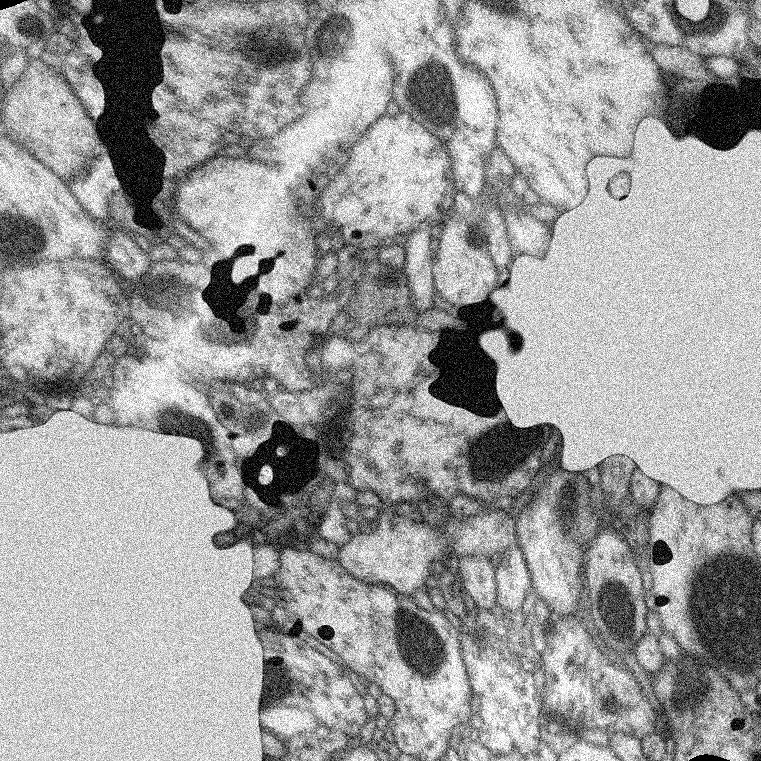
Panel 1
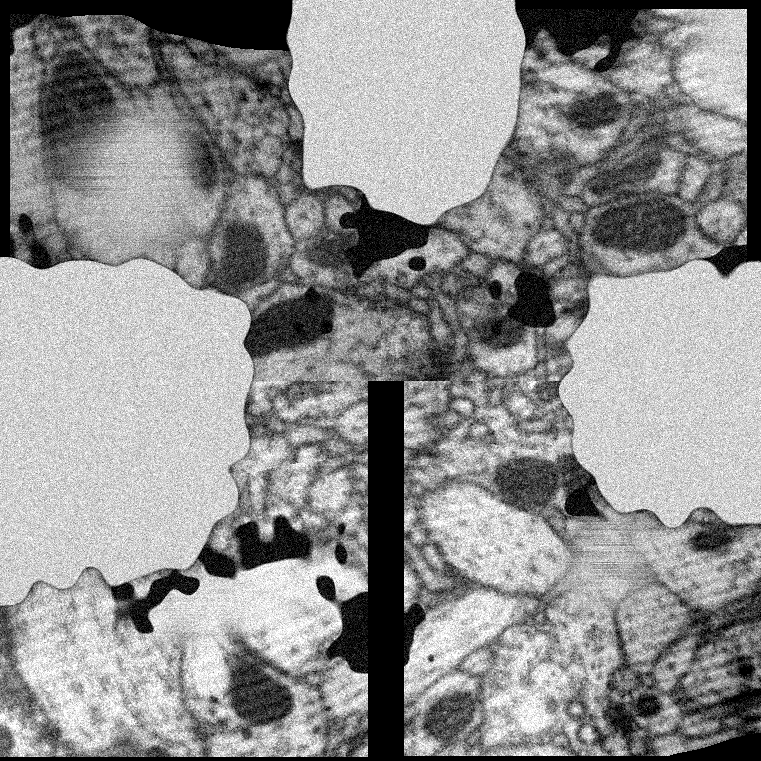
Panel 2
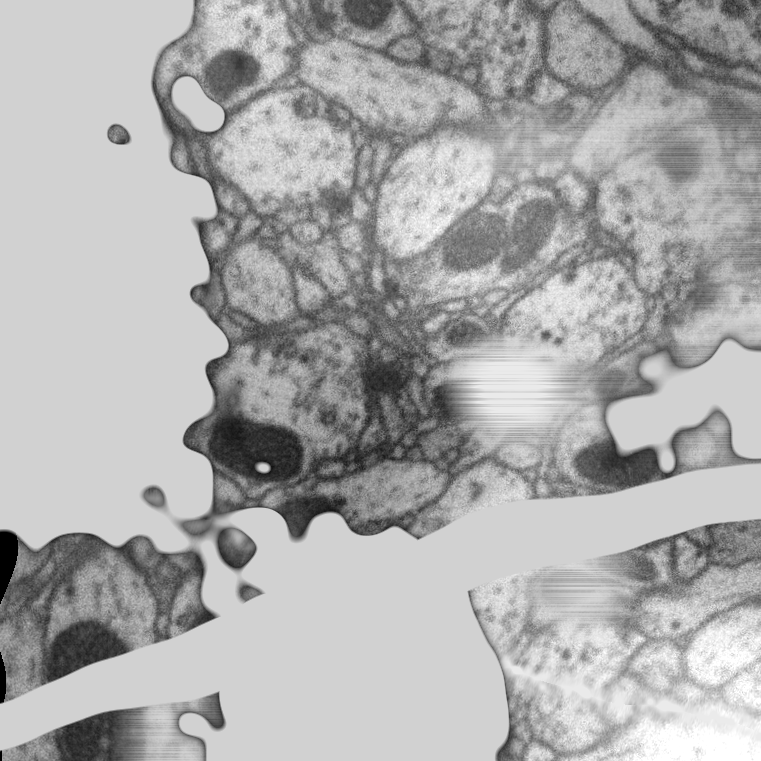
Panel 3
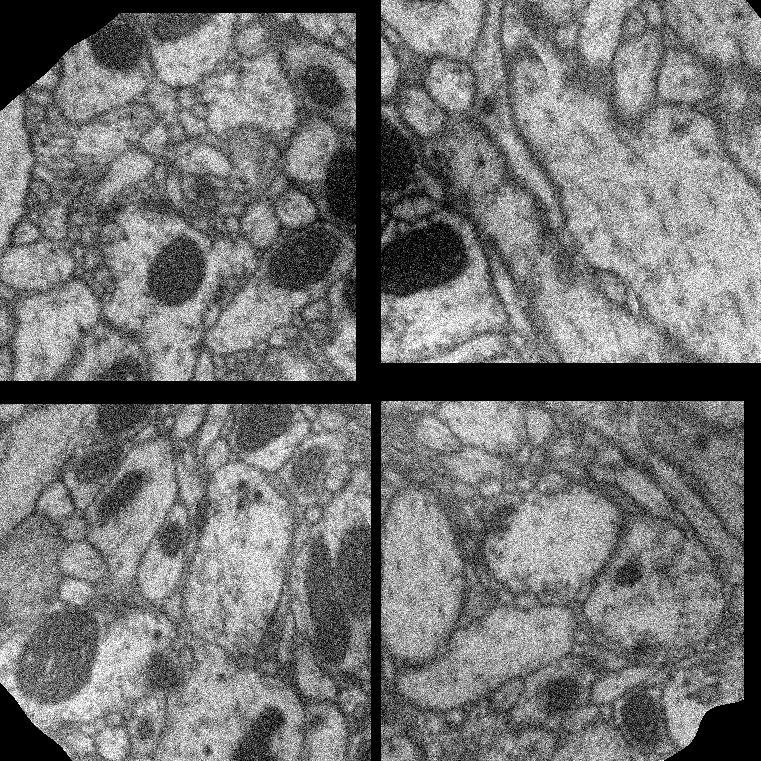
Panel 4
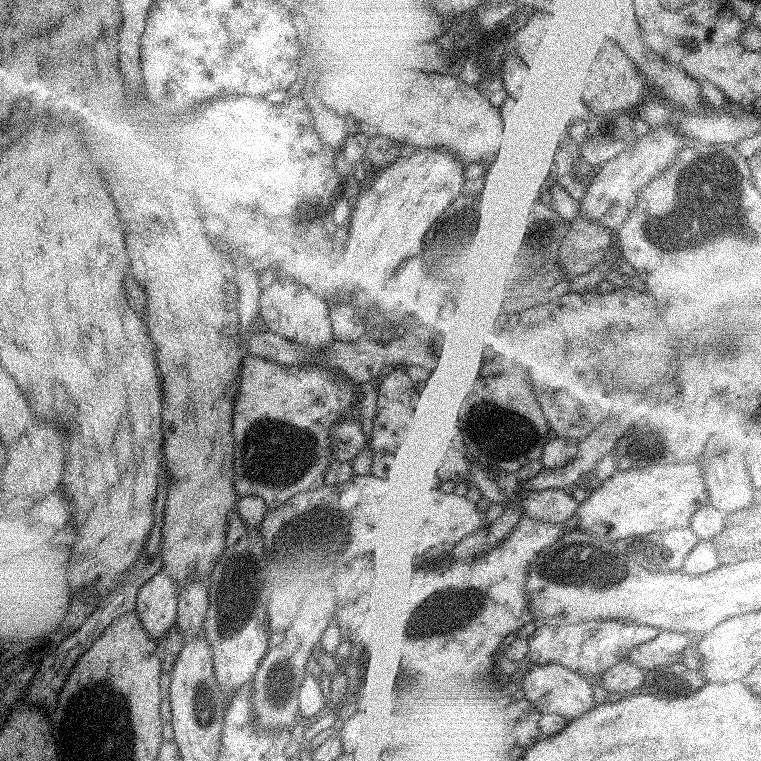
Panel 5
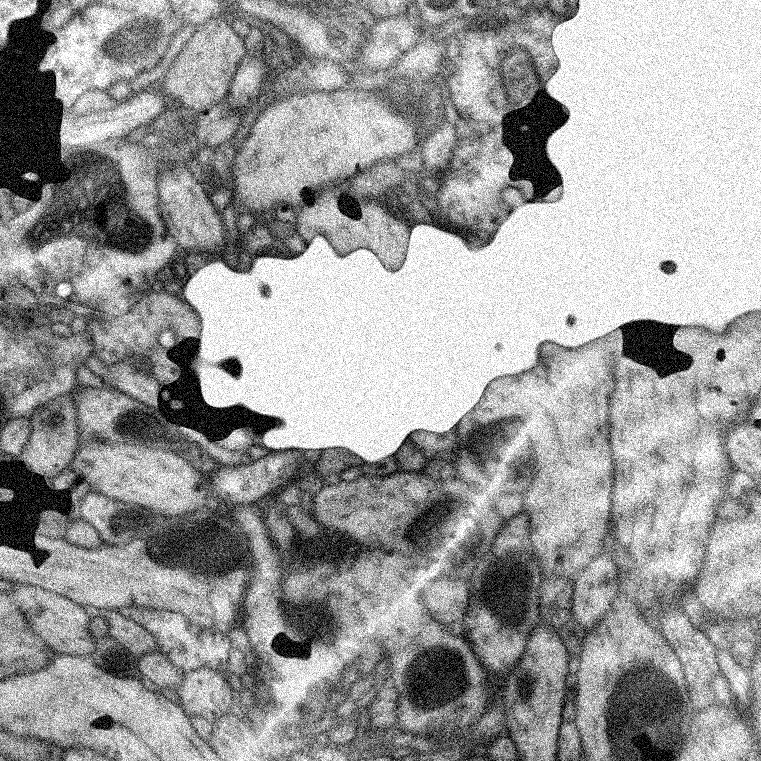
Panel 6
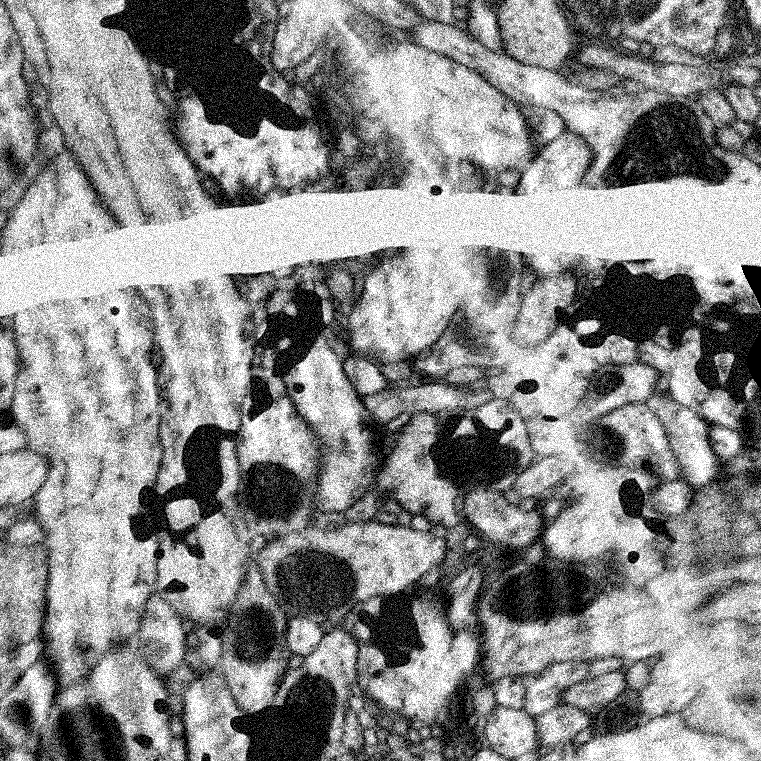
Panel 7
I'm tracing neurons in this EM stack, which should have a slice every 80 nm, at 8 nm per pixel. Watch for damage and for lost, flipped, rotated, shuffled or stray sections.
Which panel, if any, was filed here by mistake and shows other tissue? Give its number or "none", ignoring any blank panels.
none

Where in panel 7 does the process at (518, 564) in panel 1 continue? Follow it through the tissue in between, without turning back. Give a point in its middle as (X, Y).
(304, 636)

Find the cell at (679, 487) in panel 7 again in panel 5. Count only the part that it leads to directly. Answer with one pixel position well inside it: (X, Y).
(709, 523)

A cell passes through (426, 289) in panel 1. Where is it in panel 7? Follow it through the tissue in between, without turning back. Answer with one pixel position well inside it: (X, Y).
(366, 377)

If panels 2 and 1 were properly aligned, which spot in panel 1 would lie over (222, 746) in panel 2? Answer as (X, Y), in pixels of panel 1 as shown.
(453, 33)

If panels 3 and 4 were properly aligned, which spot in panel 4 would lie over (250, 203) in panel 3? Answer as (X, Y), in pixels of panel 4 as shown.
(544, 488)

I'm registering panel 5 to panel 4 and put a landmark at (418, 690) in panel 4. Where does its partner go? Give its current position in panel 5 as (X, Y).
(476, 124)

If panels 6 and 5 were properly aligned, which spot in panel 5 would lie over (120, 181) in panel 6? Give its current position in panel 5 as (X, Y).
(676, 182)

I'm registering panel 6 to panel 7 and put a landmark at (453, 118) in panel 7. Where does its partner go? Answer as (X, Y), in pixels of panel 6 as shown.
(296, 163)

